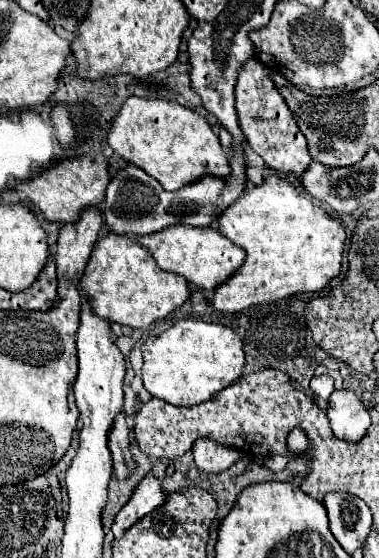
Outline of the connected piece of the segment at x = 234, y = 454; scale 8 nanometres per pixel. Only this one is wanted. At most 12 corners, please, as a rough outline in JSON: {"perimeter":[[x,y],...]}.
{"perimeter":[[207,438],[193,444],[199,470],[219,474],[243,456]]}

